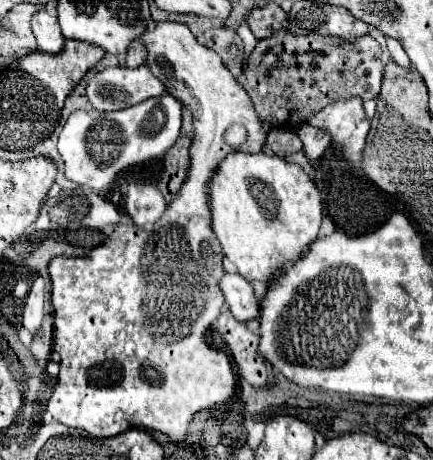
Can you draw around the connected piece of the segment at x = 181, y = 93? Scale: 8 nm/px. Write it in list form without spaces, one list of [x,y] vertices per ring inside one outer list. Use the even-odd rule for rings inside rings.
[[[165,21],[165,23],[159,23],[159,25],[151,27],[151,29],[147,29],[141,39],[143,39],[143,45],[149,51],[149,55],[147,55],[149,69],[155,73],[157,79],[163,81],[167,93],[173,95],[173,97],[177,97],[177,101],[181,101],[181,105],[187,107],[191,111],[191,115],[193,115],[193,131],[195,131],[195,135],[193,135],[191,151],[189,151],[191,163],[189,163],[187,177],[185,177],[185,181],[183,181],[177,197],[167,205],[165,213],[161,215],[161,219],[155,225],[151,225],[147,229],[141,229],[141,227],[135,227],[135,225],[117,225],[115,231],[113,231],[113,235],[103,245],[91,249],[89,255],[85,255],[85,257],[55,257],[55,259],[49,261],[49,277],[51,277],[51,285],[53,285],[53,289],[51,289],[51,305],[53,305],[53,315],[55,315],[55,321],[53,321],[53,327],[55,327],[55,331],[53,331],[53,349],[61,355],[61,371],[59,371],[59,381],[57,381],[55,389],[53,389],[53,395],[51,395],[49,403],[47,403],[47,411],[59,423],[71,421],[71,427],[83,429],[89,435],[101,437],[101,439],[115,437],[115,435],[131,429],[131,425],[133,427],[141,427],[143,425],[145,429],[159,431],[159,433],[167,435],[173,443],[181,443],[187,437],[189,423],[191,423],[191,419],[193,419],[195,413],[207,411],[213,405],[223,403],[223,401],[227,401],[229,397],[235,395],[235,377],[233,377],[233,393],[227,393],[227,395],[221,397],[221,393],[213,393],[213,389],[211,389],[211,351],[219,351],[219,349],[211,349],[211,345],[207,345],[205,333],[217,321],[219,313],[221,313],[221,307],[225,303],[225,297],[223,297],[221,287],[219,287],[219,279],[221,279],[221,273],[223,273],[223,249],[221,249],[221,245],[219,245],[219,241],[217,241],[217,237],[215,237],[215,233],[211,229],[207,183],[213,177],[213,171],[219,169],[219,165],[225,159],[225,155],[229,155],[233,151],[223,141],[223,133],[225,133],[225,129],[229,125],[241,123],[241,125],[247,127],[247,133],[249,133],[247,143],[241,145],[241,149],[239,149],[243,153],[259,153],[259,151],[263,151],[263,145],[267,143],[267,133],[263,129],[261,119],[257,117],[257,113],[253,109],[253,101],[247,95],[247,91],[229,73],[229,69],[223,65],[221,57],[215,51],[211,51],[211,49],[207,49],[207,47],[203,47],[203,45],[197,43],[197,39],[193,37],[193,33],[189,31],[187,25]]]

